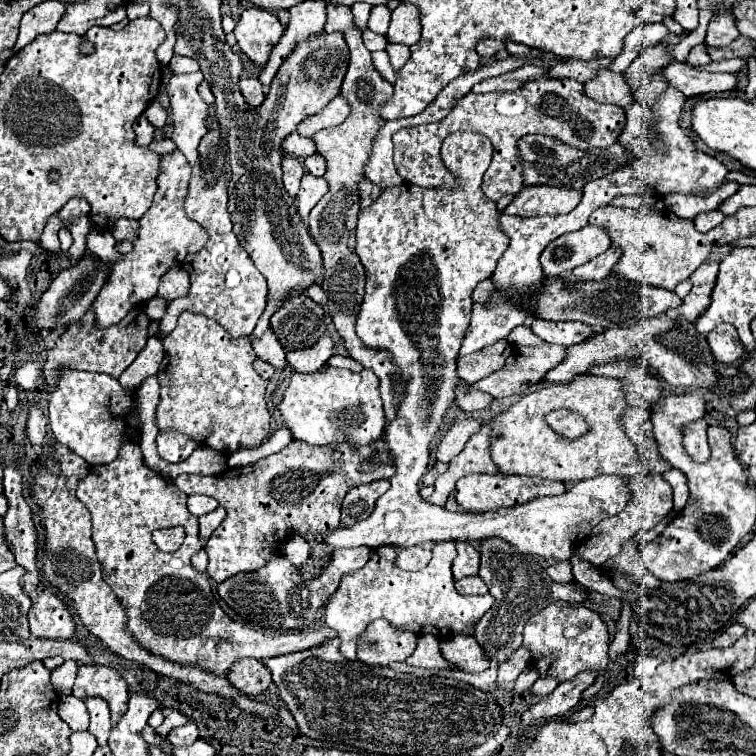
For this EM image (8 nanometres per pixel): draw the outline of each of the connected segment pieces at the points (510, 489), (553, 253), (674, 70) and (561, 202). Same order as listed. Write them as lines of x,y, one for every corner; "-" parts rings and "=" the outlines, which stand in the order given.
472,474
464,476
456,484
456,502
466,512
492,512
500,508
510,508
518,504
526,504
534,498
542,496
558,496
564,494
566,486
562,482
550,482
550,480
538,480
530,476
488,476
488,474
=
584,226
576,232
562,234
546,246
540,256
542,270
548,278
560,278
580,264
590,262
610,248
610,238
602,228
=
680,62
668,64
662,74
668,80
668,84
672,84
688,98
708,94
708,92
730,92
740,82
738,74
714,74
=
522,186
514,200
504,209
505,214
529,217
538,214
566,214
576,208
582,192
556,186

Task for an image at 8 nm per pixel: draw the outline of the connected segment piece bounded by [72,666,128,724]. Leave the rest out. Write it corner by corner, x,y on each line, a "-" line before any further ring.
78,666
72,694
80,700
88,696
104,698
110,704
112,724
116,724
128,708
128,684
120,672
110,666

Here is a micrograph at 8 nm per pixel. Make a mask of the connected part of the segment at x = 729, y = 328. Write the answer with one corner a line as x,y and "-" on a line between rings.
720,324
716,326
708,336
708,344
710,344
710,350
714,354
714,358
718,362
736,362
744,356
746,348
744,344
738,340
738,332
732,324

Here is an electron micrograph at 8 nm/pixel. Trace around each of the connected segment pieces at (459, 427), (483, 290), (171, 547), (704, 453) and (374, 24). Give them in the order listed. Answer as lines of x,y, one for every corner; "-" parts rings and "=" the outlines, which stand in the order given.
472,418
454,424
446,432
446,436
440,440
440,446
438,446
438,452
436,452
438,462
448,464
454,456
458,456
462,452
462,448
470,440
470,436
474,436
478,430
480,430
480,422
478,420
472,420
=
484,280
476,286
476,292
474,292
474,302
486,302
490,298
490,294
494,292
494,286
490,280
=
180,526
159,529
154,532
154,542
164,552
175,552
183,540
184,531
=
704,418
696,420
686,426
684,430
684,450
686,454
696,462
706,462
710,458
710,446
708,446
708,424
=
385,4
372,7
368,28
380,35
386,35
391,21
391,11

